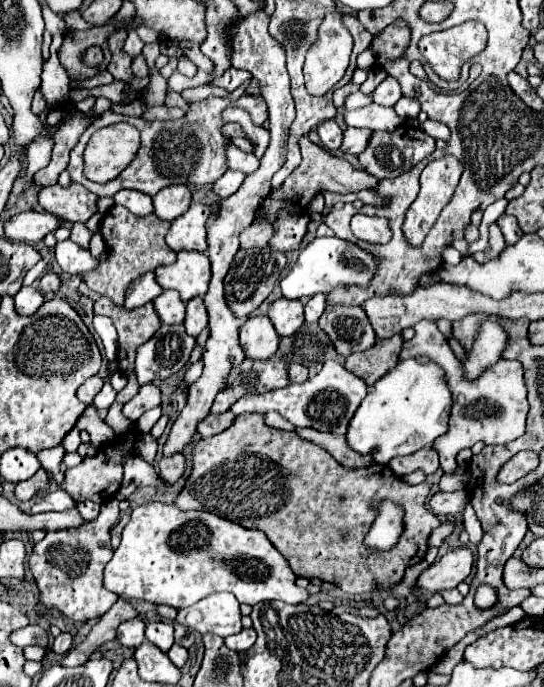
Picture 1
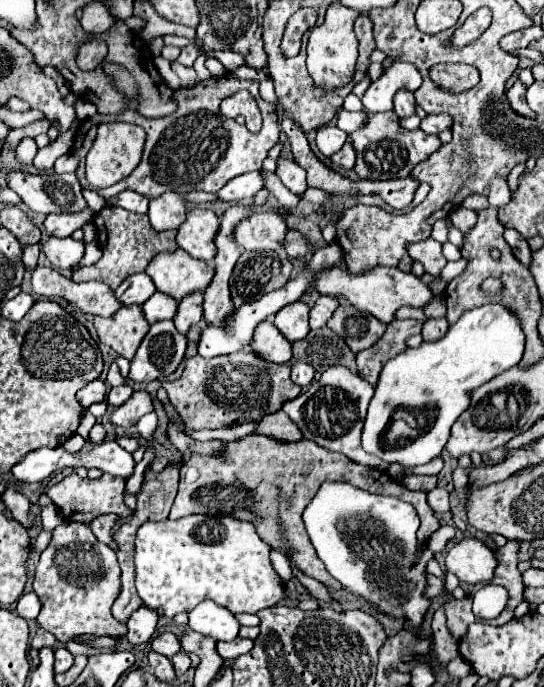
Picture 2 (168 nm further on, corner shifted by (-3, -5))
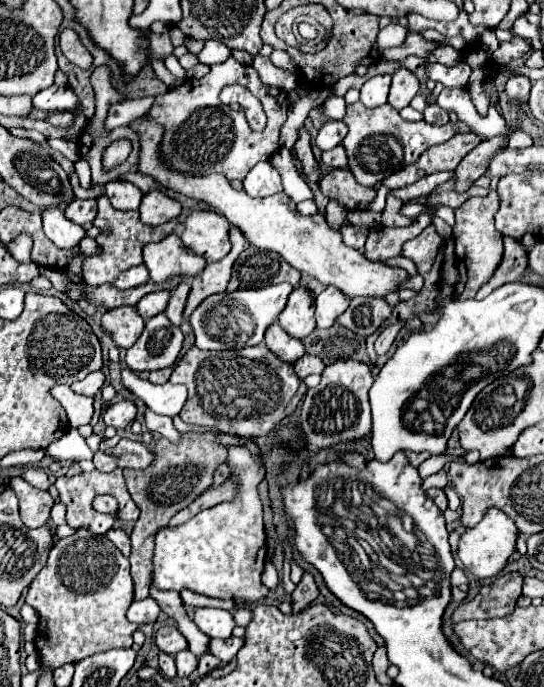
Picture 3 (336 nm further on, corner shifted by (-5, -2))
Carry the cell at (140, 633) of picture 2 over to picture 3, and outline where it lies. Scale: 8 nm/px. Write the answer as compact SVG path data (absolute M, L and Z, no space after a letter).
M146 597L146 599L140 599L140 601L134 601L128 609L128 617L130 621L138 623L138 625L144 625L144 623L154 623L156 617L160 613L160 607L158 603L152 599L152 597Z

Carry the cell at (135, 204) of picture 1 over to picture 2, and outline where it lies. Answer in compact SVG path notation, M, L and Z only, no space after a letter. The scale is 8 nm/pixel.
M132 190L120 192L112 200L108 200L108 204L120 206L120 208L130 210L130 212L136 212L136 214L146 214L148 212L148 198L146 196L140 196L138 192L132 192Z

